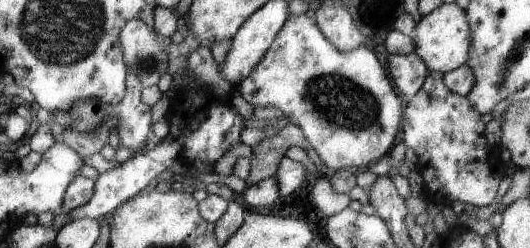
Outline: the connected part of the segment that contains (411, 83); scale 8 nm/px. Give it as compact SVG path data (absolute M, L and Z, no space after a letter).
M416 53L389 54L387 63L390 77L394 77L395 86L408 98L412 99L423 88L430 70L426 62Z

